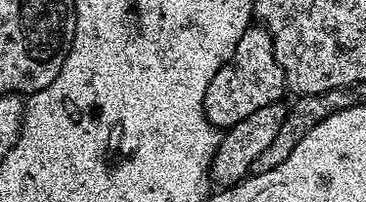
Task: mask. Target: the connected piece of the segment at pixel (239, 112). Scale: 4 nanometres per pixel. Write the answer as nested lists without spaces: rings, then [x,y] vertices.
[[[250,26],[242,34],[228,63],[220,67],[214,78],[210,78],[210,86],[206,86],[204,113],[216,129],[227,130],[242,122],[242,118],[250,118],[254,110],[277,103],[285,92],[282,66],[278,66],[278,60],[274,58],[270,34],[263,26]]]

